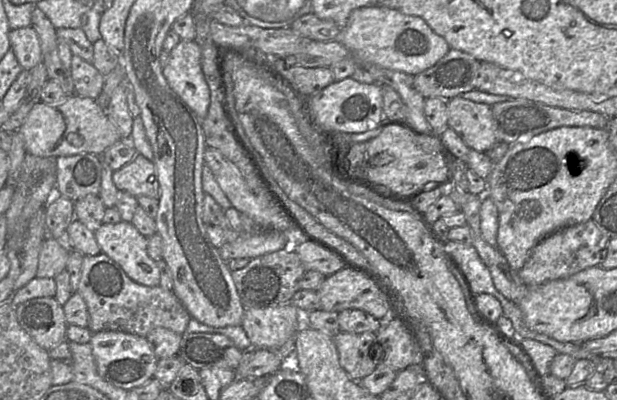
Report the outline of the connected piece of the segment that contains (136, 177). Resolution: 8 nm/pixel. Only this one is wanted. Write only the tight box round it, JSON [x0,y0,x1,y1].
[113,154,160,198]

